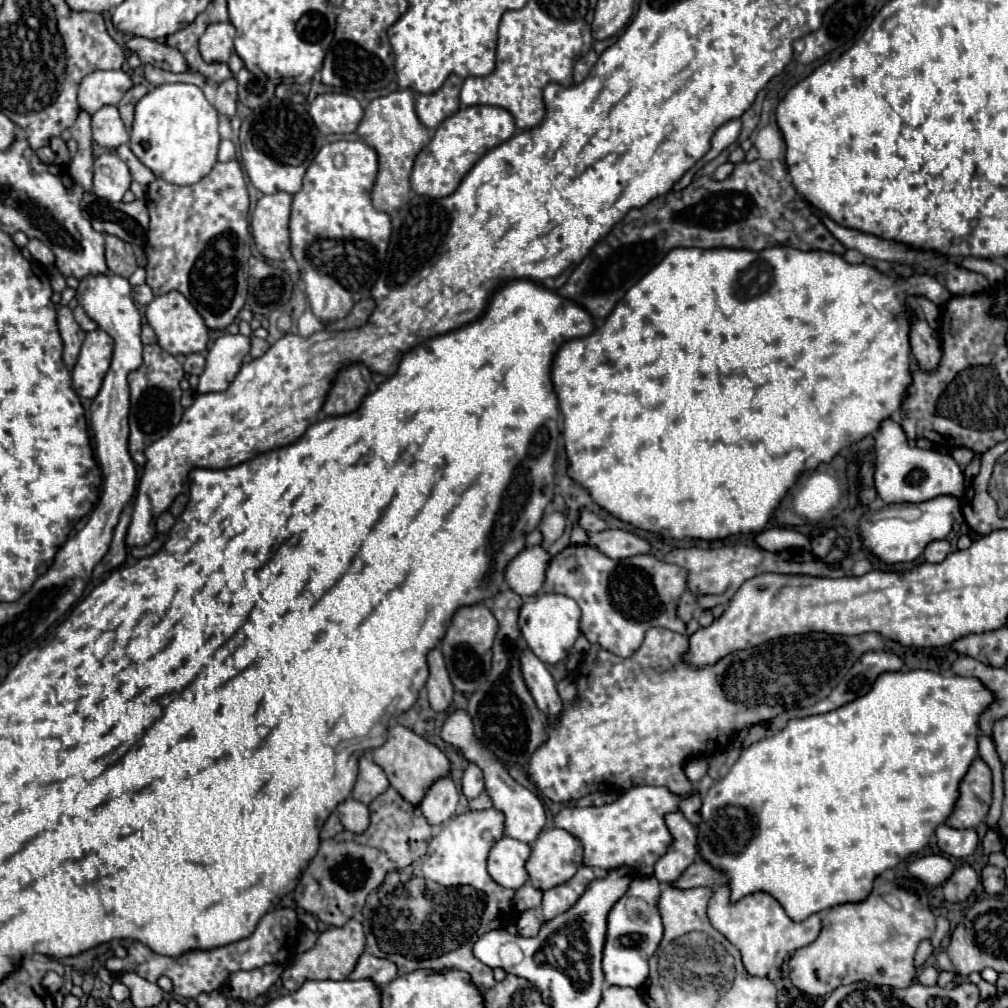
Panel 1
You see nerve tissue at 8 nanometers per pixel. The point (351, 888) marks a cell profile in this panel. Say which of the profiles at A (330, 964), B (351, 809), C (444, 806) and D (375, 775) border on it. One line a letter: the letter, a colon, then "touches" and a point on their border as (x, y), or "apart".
A: touches (343, 924)
B: touches (367, 824)
C: touches (425, 818)
D: touches (378, 795)

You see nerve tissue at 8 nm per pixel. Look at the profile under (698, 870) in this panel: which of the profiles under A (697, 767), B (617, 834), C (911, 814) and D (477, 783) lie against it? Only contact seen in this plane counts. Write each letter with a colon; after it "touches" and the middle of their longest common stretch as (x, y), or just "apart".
A: apart
B: apart
C: touches (714, 866)
D: apart

